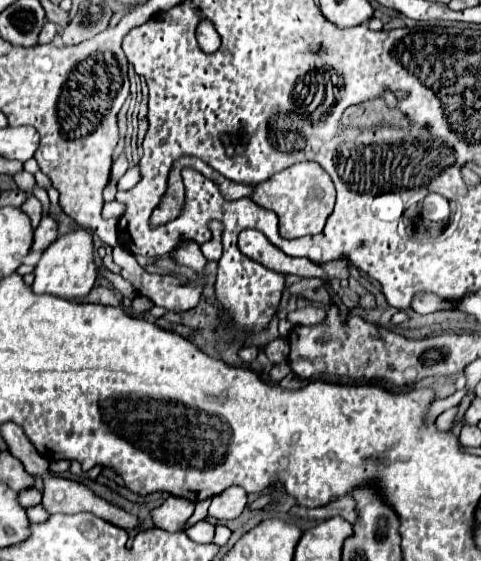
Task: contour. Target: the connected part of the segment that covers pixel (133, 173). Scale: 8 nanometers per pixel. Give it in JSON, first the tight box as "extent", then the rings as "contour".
{"extent":[118,166,138,190],"contour":[[[138,166],[130,168],[118,182],[118,190],[130,190],[138,182]]]}

